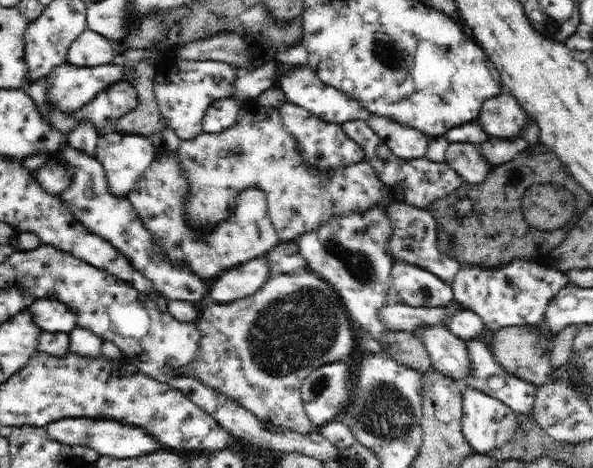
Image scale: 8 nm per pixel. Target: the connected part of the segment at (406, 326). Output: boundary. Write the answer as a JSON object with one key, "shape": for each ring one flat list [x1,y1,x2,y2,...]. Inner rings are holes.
{"shape":[[395,301,378,311,378,320,390,331,408,331,414,333,422,325,444,326,448,317,464,310,458,302,440,307,412,307]]}

